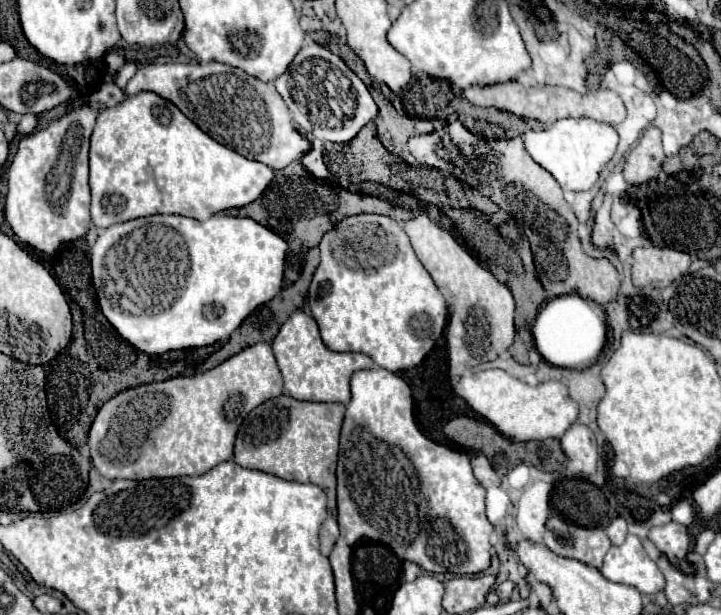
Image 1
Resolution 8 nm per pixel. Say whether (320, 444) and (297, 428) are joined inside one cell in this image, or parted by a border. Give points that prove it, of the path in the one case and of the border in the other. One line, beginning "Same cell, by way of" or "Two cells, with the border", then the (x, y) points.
Same cell, by way of (304, 443)

